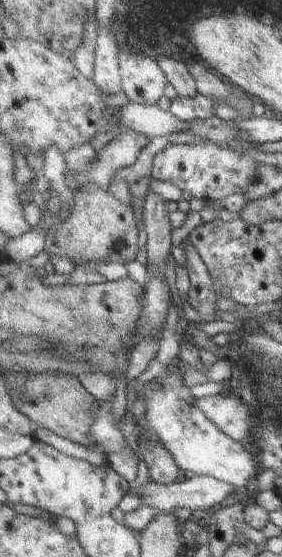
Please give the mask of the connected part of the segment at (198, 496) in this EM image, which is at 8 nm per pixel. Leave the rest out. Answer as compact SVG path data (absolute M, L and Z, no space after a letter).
M185 475L178 482L163 485L155 480L140 488L141 505L158 507L163 513L172 513L179 507L192 511L213 509L231 497L237 489L232 483L215 476Z

